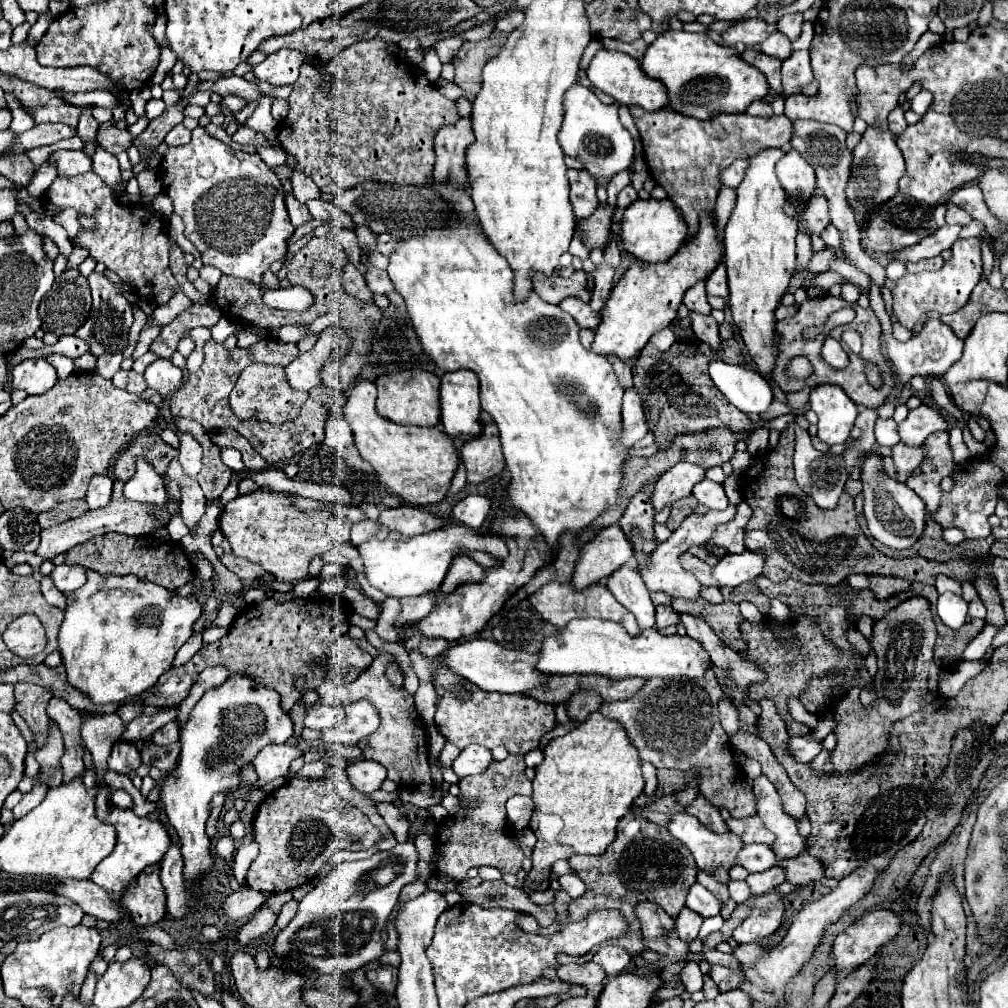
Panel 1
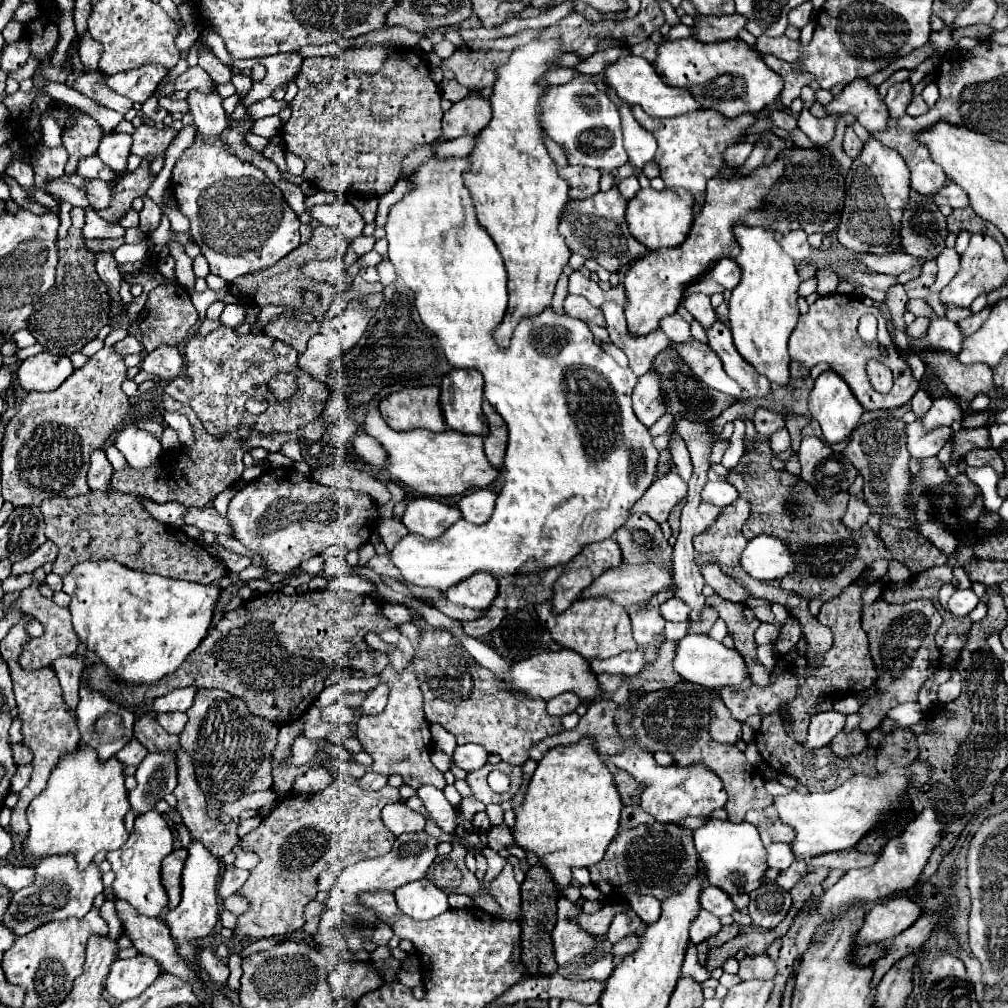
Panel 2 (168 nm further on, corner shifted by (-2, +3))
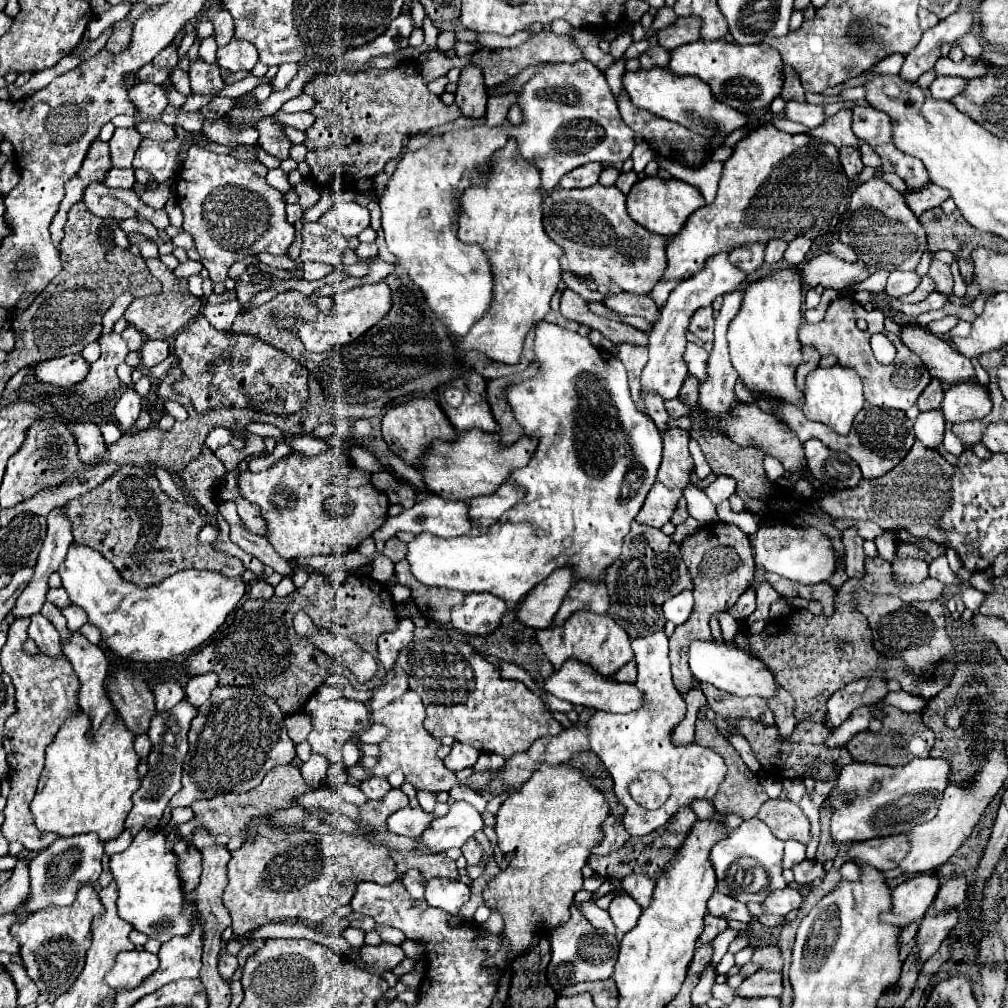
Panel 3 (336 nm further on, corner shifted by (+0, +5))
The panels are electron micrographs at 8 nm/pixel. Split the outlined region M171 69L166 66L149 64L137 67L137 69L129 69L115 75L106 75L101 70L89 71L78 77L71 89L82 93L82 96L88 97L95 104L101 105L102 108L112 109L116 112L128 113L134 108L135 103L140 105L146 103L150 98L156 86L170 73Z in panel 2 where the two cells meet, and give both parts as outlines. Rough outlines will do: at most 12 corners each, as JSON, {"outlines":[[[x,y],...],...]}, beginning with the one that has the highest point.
{"outlines":[[[149,64],[107,75],[107,85],[133,104],[146,103],[170,73]],[[101,70],[78,77],[71,89],[102,108],[128,113],[133,101],[110,89]]]}

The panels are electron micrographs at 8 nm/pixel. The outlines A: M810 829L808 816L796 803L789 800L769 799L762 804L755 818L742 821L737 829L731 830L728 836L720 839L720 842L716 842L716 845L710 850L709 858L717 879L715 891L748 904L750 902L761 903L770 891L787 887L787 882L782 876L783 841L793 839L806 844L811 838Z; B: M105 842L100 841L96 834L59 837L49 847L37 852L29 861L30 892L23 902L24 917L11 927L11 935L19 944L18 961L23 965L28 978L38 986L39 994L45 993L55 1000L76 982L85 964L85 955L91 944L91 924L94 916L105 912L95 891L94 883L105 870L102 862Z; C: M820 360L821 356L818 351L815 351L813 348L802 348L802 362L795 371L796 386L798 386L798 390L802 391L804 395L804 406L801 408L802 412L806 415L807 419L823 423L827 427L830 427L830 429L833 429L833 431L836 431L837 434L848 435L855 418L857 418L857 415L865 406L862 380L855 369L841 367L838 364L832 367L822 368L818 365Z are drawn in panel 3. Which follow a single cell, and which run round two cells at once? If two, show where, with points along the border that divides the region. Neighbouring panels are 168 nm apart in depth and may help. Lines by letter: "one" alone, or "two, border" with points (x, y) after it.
A: two, border (755, 818), (759, 819), (782, 841)
B: two, border (91, 885), (84, 884), (77, 891), (73, 901), (67, 906), (46, 906), (24, 917)
C: two, border (819, 366), (805, 377), (803, 390)

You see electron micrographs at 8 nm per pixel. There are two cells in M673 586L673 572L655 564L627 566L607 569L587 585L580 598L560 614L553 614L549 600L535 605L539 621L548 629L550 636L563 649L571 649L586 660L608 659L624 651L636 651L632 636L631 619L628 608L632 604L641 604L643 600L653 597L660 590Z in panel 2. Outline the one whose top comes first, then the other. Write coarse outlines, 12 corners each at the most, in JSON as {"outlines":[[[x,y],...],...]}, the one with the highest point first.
{"outlines":[[[620,564],[587,585],[580,598],[606,597],[628,609],[673,586],[655,564]],[[579,598],[539,621],[563,649],[586,660],[636,651],[627,608]]]}

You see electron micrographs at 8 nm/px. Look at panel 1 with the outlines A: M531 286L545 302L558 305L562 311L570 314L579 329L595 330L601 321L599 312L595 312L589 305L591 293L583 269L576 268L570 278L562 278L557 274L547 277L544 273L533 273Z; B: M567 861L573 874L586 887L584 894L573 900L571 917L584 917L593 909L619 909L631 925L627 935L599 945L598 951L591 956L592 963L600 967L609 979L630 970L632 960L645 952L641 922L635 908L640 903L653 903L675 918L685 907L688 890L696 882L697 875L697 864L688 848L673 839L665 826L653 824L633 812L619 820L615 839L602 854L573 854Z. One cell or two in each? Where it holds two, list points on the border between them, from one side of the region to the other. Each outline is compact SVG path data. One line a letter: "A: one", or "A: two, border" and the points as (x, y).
A: two, border (588, 303), (579, 297), (569, 296), (564, 297), (558, 304)
B: two, border (610, 943), (620, 946), (632, 959)

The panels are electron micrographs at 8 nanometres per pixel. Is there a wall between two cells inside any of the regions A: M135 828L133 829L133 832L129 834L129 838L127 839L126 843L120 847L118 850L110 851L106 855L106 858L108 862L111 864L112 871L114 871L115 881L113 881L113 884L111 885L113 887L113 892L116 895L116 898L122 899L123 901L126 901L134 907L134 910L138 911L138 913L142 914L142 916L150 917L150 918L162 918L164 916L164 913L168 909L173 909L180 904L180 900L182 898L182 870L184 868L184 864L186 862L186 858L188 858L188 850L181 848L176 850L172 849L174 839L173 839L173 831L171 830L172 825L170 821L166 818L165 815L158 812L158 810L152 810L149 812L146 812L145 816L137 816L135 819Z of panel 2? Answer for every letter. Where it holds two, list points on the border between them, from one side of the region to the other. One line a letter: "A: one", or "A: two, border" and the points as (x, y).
A: two, border (172, 849), (161, 860), (160, 865), (161, 880), (168, 897), (166, 905), (168, 908)

